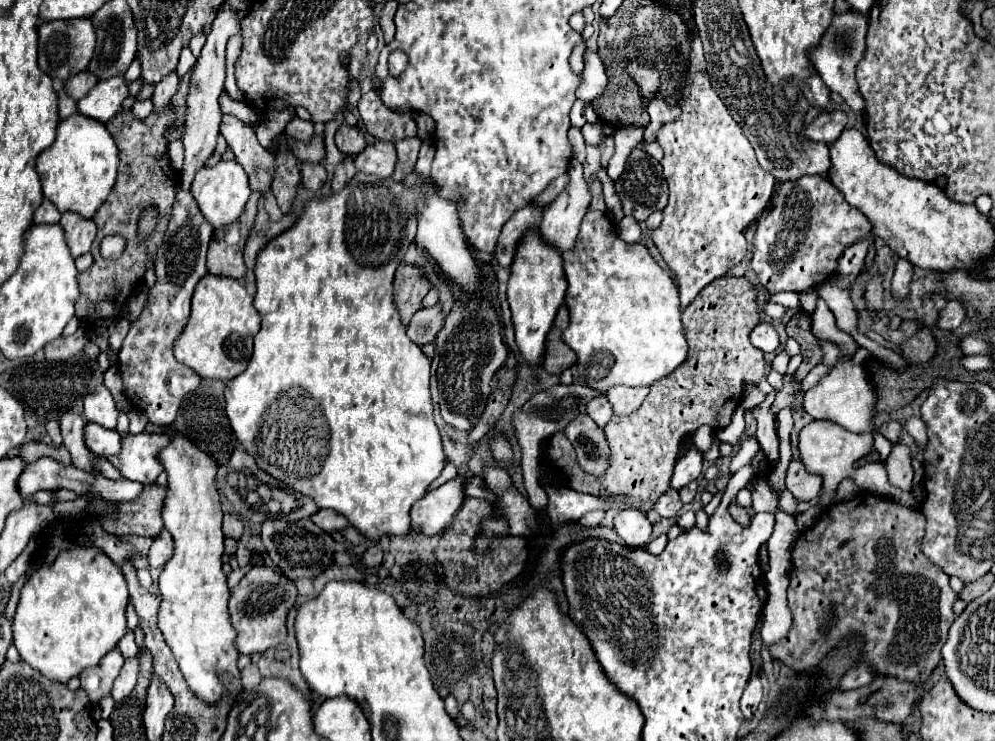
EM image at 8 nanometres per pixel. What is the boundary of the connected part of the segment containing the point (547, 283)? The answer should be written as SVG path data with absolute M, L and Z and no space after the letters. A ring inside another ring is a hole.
M537 232L525 234L523 242L517 246L517 256L511 264L511 278L507 288L507 300L513 314L515 342L519 354L531 368L541 368L541 354L545 354L545 334L557 316L567 292L567 280L563 272L561 252L545 244Z

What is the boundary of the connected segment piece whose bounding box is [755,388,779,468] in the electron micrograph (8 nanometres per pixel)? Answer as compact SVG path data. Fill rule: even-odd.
M773 388L773 392L761 402L761 406L755 410L755 418L757 418L757 440L761 444L761 450L767 454L769 462L773 468L777 468L779 464L779 438L775 434L775 418L769 412L773 400L775 400L777 390Z

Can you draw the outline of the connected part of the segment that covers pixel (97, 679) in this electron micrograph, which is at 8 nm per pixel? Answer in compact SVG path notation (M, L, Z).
M115 648L107 656L103 656L103 660L97 666L81 672L79 676L81 688L87 692L89 702L93 706L99 706L99 702L105 696L111 696L111 688L119 676L121 666L123 666L123 654L119 652L119 648Z

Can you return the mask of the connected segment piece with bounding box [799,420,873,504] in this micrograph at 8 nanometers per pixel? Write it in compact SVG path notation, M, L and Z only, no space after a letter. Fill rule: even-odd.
M811 420L807 426L799 432L799 460L811 474L817 474L823 478L823 488L827 490L827 504L835 498L835 488L843 478L851 476L853 462L869 454L873 448L873 436L871 434L853 434L833 422L827 420Z

